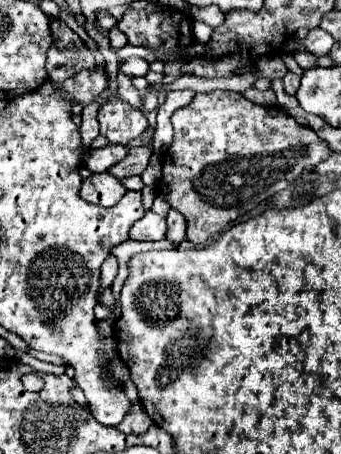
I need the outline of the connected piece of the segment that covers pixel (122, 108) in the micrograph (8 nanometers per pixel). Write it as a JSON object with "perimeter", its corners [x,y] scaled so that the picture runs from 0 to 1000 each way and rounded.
{"perimeter":[[[346,205],[311,214],[311,222],[287,240],[293,297],[305,297],[323,315],[375,319],[387,306],[416,297],[434,284],[434,262],[411,240],[381,236]]]}

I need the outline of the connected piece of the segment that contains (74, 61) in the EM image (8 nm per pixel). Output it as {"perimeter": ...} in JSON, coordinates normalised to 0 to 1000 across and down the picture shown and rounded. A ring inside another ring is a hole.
{"perimeter":[[[176,42],[147,51],[152,81],[164,95],[141,108],[141,170],[164,187],[199,170],[217,170],[240,152],[270,152],[282,143],[270,112],[246,99],[246,90]]]}

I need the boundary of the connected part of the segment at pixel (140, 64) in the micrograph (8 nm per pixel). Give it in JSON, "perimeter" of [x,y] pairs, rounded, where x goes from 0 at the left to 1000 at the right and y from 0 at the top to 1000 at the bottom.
{"perimeter":[[[381,126],[381,130],[358,134],[358,139],[346,143],[346,152],[352,152],[364,165],[375,165],[381,174],[393,174],[393,170],[428,170],[428,161],[440,156],[440,143],[434,143],[428,130]]]}

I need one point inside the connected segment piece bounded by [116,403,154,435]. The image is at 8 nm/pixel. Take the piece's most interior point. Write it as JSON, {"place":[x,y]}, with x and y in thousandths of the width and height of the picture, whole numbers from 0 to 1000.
{"place":[402,927]}

